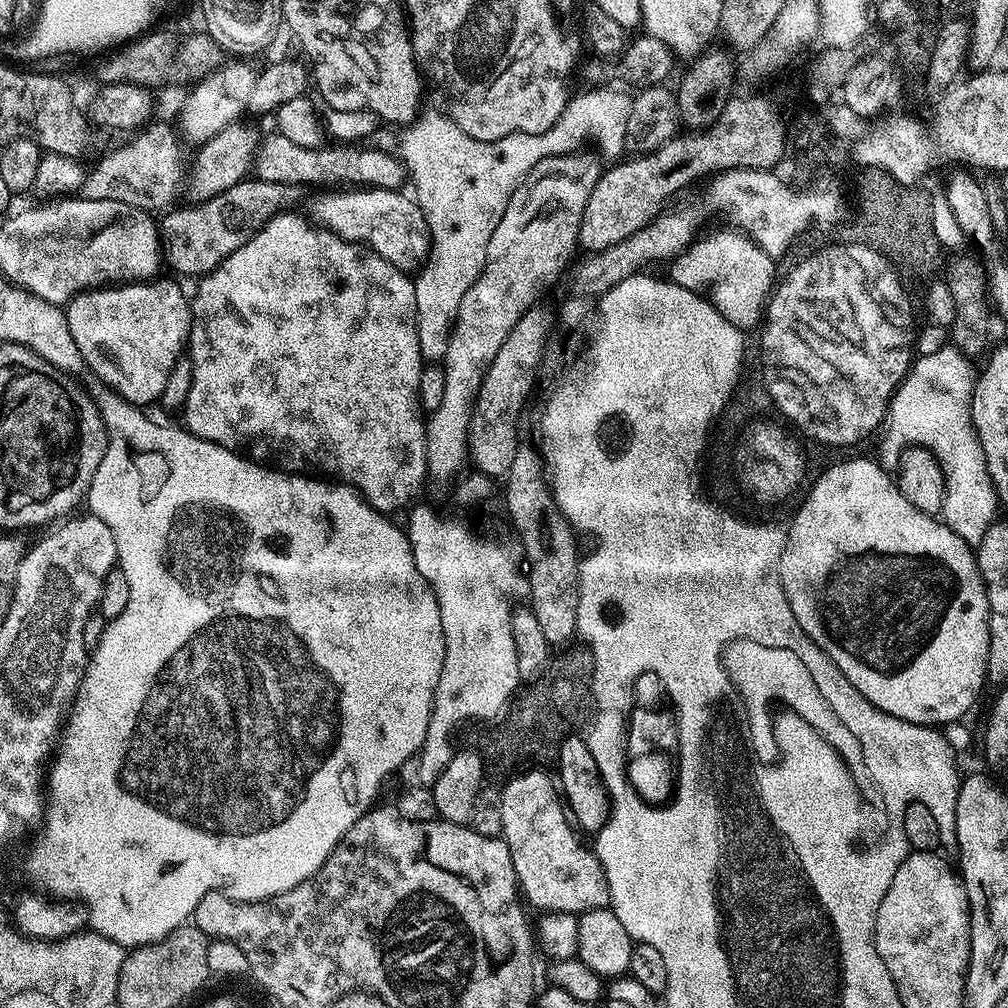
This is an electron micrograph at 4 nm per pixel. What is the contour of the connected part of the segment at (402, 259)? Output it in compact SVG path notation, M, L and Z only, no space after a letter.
M388 188L324 190L309 198L307 215L325 231L351 244L371 248L395 268L416 270L428 255L428 227L419 204L411 195L404 194L403 191Z

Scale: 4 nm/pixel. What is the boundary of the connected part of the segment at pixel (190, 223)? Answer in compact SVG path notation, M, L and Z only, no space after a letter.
M245 178L229 189L201 199L201 204L189 208L173 207L159 217L158 229L162 256L177 272L175 275L203 278L215 270L222 261L230 258L254 234L258 234L275 216L287 212L300 196L301 189L294 184L279 184L259 178Z

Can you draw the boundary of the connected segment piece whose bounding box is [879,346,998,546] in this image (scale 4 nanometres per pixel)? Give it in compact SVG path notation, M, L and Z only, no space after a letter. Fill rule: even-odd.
M953 346L944 347L936 354L921 356L913 363L900 387L892 395L892 403L886 417L888 433L885 434L884 445L880 448L881 462L879 461L879 463L885 469L888 467L896 470L900 467L900 456L905 449L913 446L927 448L944 471L945 493L942 512L946 517L947 527L970 546L979 546L988 528L997 519L998 501L996 487L992 485L992 479L986 466L986 454L982 454L980 439L976 436L975 426L972 425L974 372L972 376L971 366L973 365L969 359Z

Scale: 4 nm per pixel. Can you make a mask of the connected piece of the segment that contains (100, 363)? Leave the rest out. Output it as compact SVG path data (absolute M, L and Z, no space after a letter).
M153 279L151 282L124 282L119 286L94 288L79 292L66 305L70 334L82 350L82 358L93 372L131 404L148 406L151 400L159 401L175 360L185 351L188 333L192 331L192 309L189 297L175 284L177 281Z

